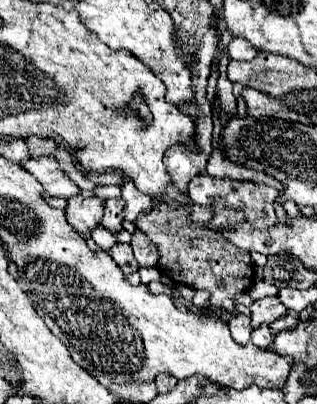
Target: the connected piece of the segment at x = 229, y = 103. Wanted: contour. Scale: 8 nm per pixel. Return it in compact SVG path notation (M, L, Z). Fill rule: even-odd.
M226 51L219 61L219 78L216 87L216 99L221 103L221 107L228 113L233 115L236 112L237 101L232 92L233 84L227 80L227 66L231 58Z

